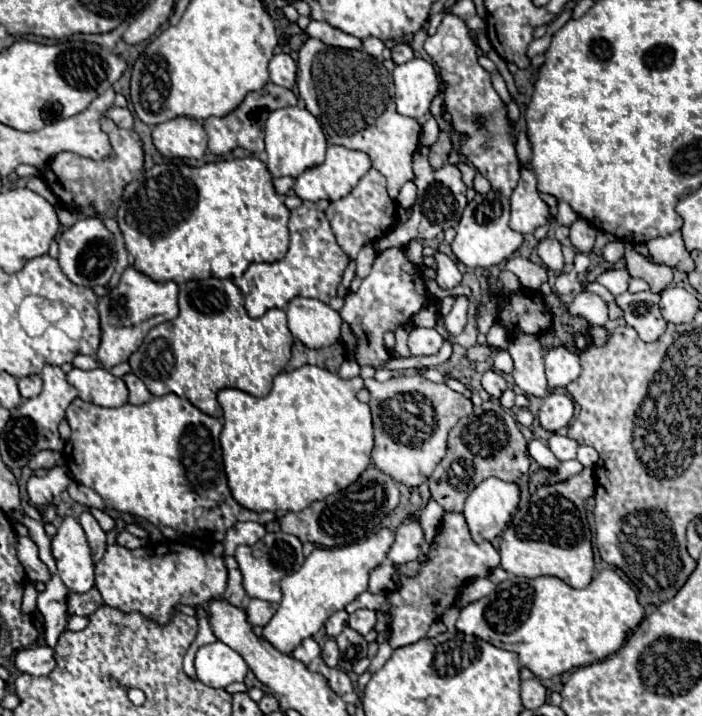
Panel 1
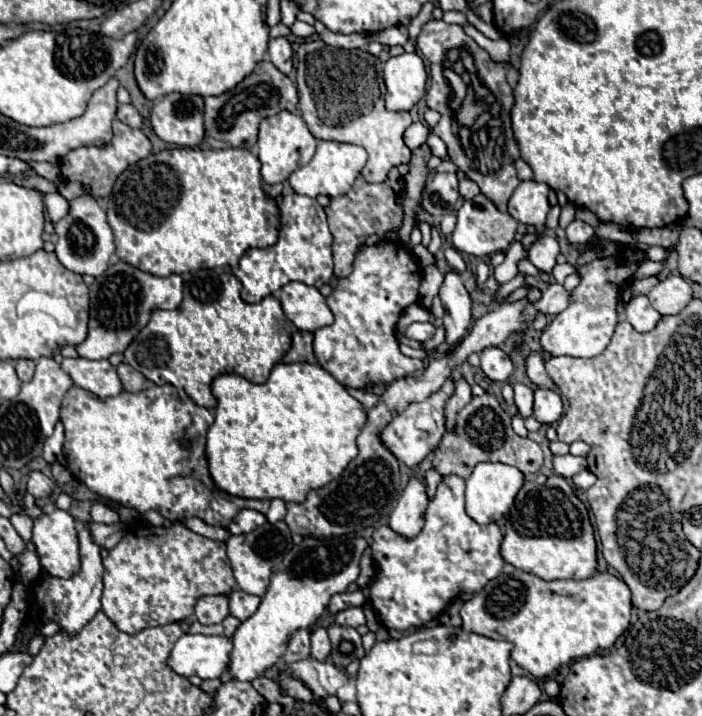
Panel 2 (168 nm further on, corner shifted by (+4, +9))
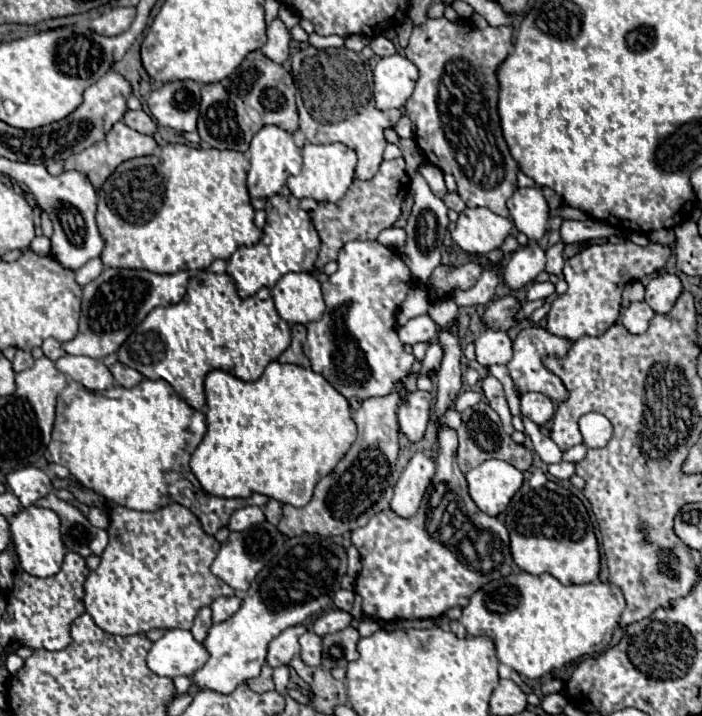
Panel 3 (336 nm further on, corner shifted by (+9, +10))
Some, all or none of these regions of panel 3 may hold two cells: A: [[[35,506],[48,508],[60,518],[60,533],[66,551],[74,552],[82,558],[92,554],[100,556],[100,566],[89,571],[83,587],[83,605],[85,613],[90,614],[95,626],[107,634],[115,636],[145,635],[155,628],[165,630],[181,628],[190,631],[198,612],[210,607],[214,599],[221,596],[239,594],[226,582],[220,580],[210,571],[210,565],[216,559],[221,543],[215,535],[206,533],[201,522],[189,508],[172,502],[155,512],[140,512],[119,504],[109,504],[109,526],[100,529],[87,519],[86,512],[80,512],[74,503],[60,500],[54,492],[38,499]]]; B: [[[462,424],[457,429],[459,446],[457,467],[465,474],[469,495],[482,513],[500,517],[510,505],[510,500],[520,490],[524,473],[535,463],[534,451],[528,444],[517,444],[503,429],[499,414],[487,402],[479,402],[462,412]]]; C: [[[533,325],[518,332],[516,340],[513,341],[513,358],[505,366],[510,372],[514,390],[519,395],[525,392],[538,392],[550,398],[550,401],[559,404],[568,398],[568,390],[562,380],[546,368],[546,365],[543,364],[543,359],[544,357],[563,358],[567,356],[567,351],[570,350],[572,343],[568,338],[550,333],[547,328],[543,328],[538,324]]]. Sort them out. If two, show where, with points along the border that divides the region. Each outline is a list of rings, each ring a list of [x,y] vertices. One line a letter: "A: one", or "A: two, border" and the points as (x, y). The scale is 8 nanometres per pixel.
A: two, border (106, 529), (105, 532), (108, 540), (100, 556)
B: two, border (523, 474), (511, 463), (503, 459), (491, 458), (482, 461), (465, 475)
C: one

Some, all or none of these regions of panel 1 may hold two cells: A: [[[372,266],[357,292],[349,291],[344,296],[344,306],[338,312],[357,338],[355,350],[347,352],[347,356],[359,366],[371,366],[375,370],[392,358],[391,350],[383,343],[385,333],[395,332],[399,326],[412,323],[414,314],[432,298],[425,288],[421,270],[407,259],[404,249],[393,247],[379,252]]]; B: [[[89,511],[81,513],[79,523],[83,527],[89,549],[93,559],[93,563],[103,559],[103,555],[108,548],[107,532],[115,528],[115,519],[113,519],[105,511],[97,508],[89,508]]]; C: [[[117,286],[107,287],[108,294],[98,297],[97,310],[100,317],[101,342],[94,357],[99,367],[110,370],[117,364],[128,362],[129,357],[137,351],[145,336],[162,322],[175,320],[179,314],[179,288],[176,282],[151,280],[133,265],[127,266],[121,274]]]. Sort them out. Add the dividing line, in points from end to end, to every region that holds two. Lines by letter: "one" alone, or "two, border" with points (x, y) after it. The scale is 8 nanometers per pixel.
A: one
B: two, border (89, 510), (89, 513), (106, 533)
C: one

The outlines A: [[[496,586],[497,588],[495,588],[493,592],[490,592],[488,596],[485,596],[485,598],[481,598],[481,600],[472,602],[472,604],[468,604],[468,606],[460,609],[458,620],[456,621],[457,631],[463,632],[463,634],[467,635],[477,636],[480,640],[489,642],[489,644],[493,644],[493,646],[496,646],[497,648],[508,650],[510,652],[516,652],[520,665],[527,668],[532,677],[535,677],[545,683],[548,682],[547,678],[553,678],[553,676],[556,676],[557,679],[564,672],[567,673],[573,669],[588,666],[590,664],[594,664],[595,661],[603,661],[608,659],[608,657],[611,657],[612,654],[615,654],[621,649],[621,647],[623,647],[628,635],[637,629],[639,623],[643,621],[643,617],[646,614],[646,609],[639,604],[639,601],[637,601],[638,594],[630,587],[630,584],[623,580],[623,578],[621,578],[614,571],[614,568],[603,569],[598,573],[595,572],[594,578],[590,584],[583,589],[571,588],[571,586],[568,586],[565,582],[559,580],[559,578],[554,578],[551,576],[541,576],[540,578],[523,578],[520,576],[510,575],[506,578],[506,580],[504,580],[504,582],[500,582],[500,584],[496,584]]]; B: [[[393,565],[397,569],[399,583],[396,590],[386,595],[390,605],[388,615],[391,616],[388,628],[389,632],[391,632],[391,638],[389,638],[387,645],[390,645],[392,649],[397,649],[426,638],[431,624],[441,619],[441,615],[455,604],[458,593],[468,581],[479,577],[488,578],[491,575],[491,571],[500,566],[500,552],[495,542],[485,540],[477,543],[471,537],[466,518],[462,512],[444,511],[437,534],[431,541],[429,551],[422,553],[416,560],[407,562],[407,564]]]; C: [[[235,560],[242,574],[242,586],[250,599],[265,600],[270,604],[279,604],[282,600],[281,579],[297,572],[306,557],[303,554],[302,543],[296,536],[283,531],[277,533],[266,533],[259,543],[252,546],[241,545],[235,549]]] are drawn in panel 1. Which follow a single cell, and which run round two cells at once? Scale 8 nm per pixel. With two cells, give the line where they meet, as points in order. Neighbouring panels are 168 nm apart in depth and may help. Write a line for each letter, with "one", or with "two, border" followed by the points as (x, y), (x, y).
A: one
B: one
C: one

